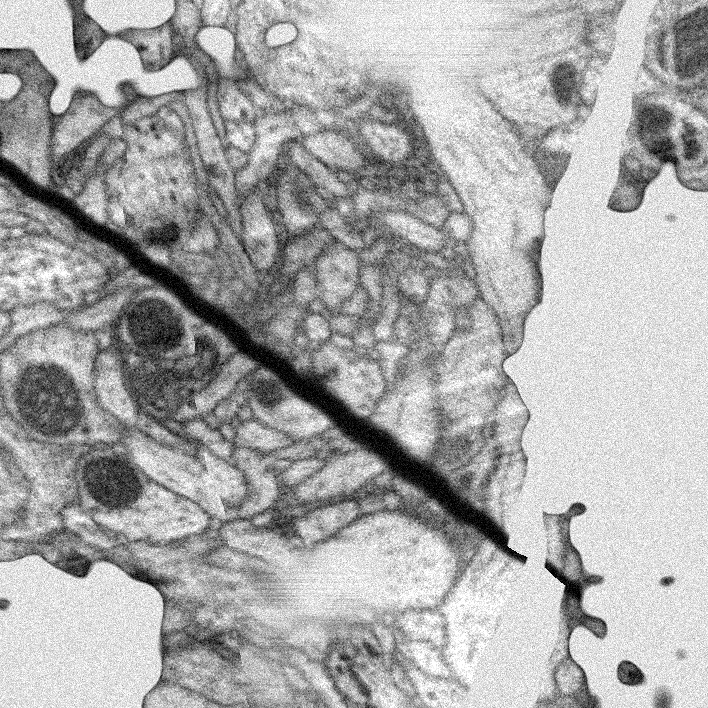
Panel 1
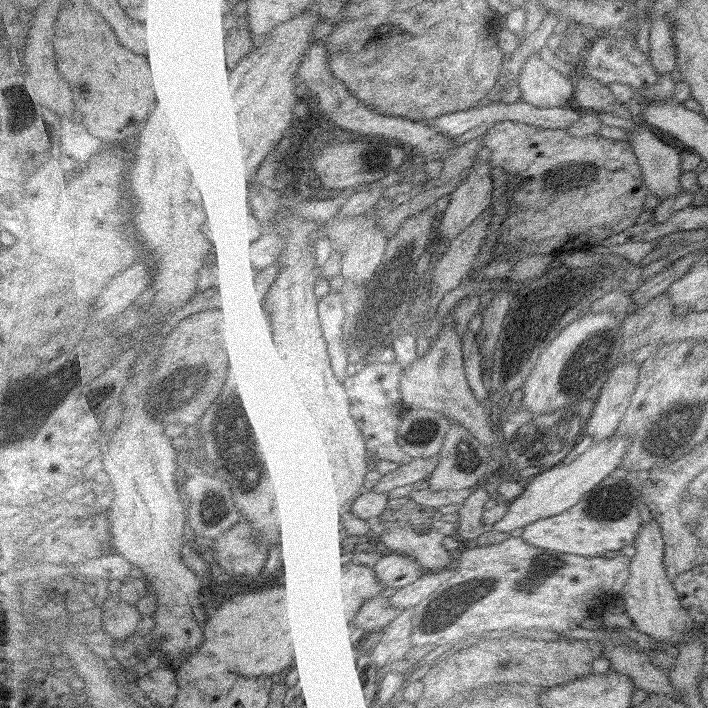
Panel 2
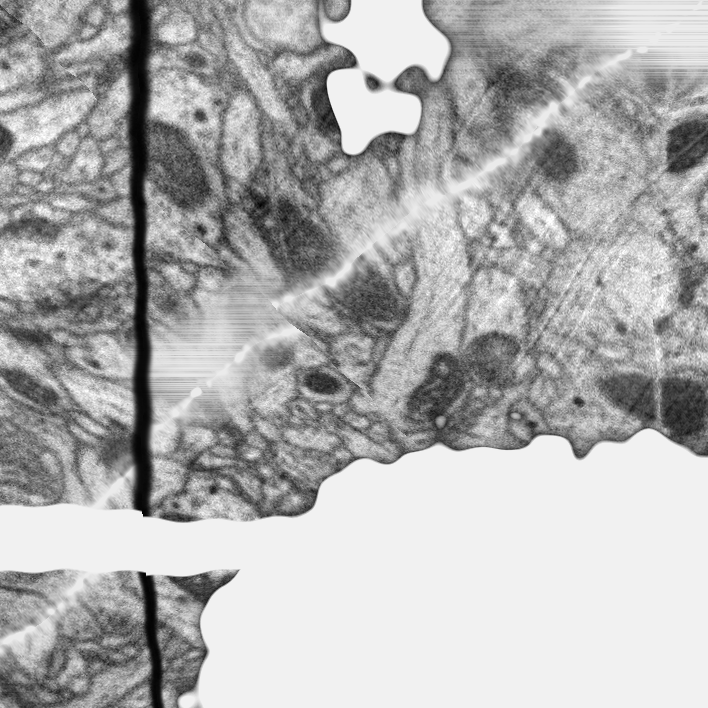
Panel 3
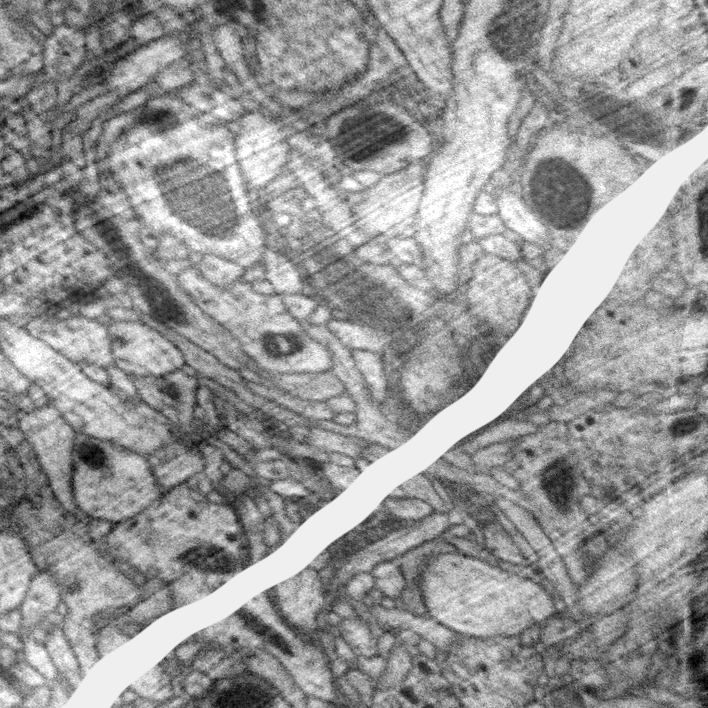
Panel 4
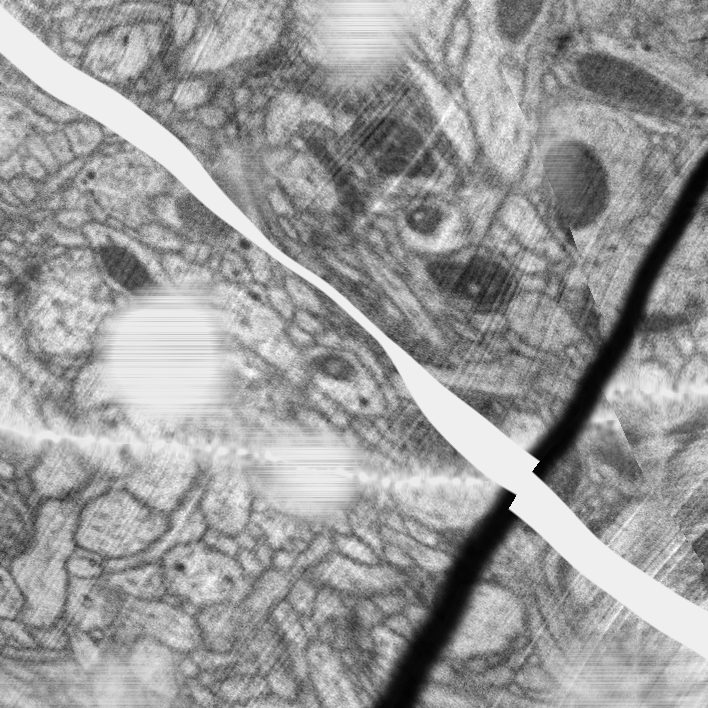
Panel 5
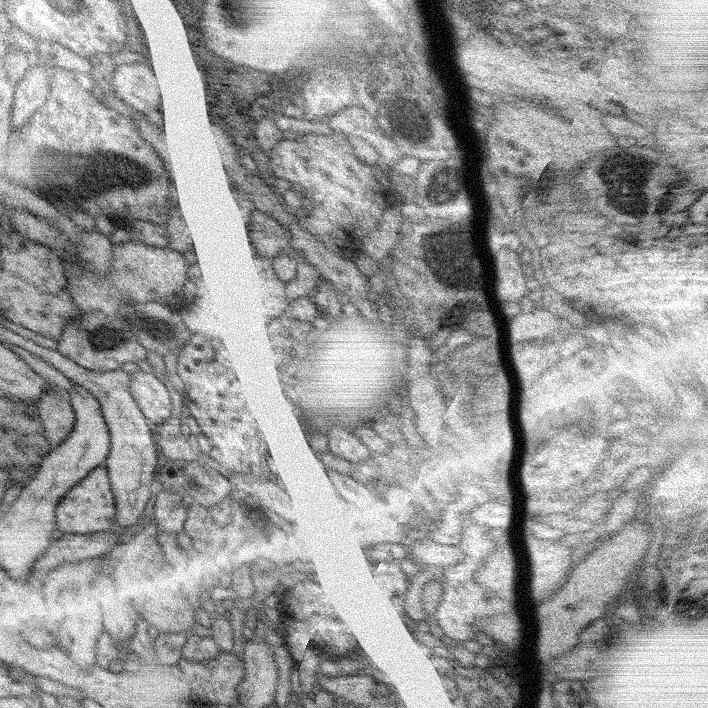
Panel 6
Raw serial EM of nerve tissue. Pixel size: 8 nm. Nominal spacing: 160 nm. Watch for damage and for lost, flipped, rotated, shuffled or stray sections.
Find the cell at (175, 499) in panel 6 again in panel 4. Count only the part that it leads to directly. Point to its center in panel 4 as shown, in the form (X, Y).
(174, 396)

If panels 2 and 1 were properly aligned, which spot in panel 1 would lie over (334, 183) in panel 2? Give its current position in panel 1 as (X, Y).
(364, 172)

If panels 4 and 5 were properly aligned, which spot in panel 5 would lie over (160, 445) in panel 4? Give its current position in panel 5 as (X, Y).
(192, 482)

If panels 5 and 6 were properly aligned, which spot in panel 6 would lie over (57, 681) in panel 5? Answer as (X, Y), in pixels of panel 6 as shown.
(34, 660)

